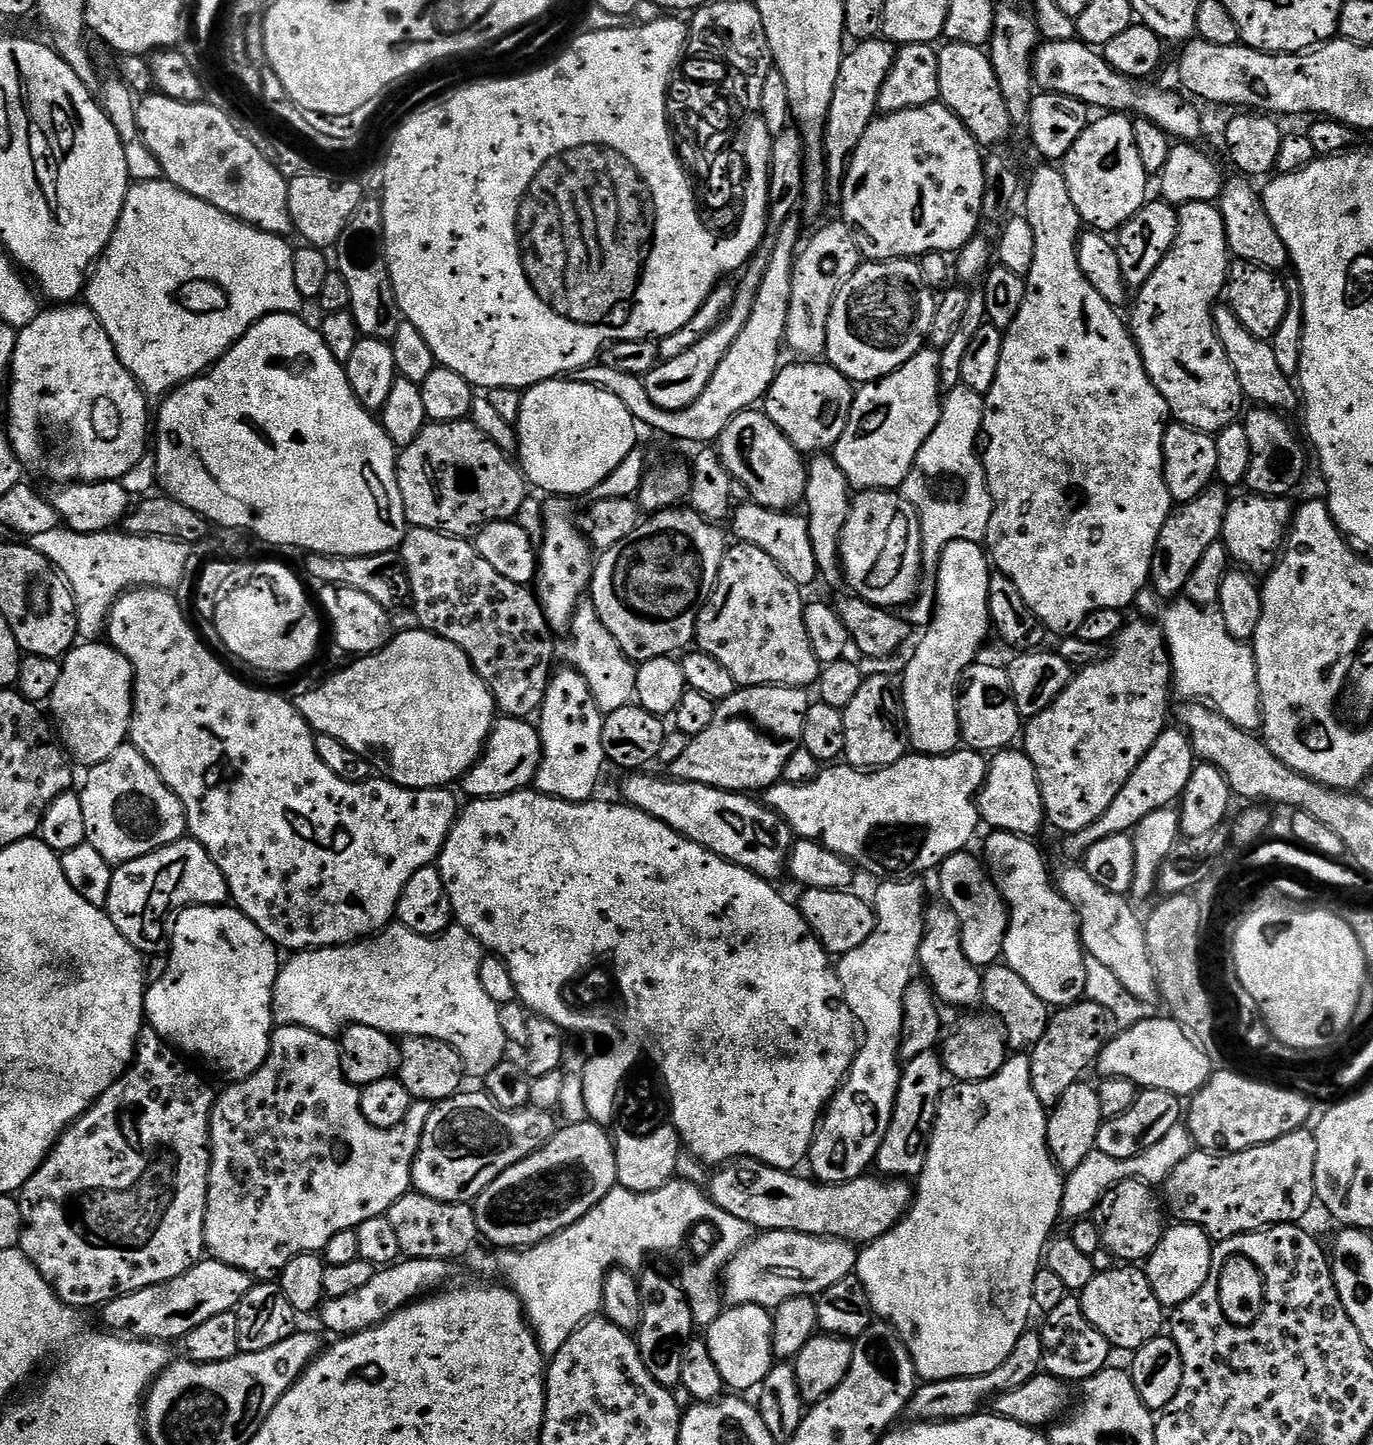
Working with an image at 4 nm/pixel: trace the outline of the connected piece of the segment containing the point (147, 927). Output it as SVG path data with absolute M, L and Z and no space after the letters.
M185 838L119 865L112 874L106 911L136 951L147 954L163 940L165 943L170 918L198 904L224 906L229 900L228 883L222 870L218 870L210 854L197 840Z

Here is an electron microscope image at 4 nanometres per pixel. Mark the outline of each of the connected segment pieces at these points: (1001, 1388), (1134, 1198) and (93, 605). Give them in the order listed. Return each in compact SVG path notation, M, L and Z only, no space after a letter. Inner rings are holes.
M1026 1330L1022 1338L1018 1338L1018 1346L995 1370L990 1374L978 1374L977 1376L959 1376L953 1380L929 1380L921 1383L916 1392L910 1398L910 1402L904 1407L904 1416L912 1422L931 1422L942 1424L946 1420L965 1420L977 1415L984 1403L993 1398L1006 1394L1010 1390L1018 1390L1018 1386L1026 1386L1030 1378L1041 1375L1042 1365L1042 1338L1039 1331Z
M1138 1178L1123 1180L1105 1194L1095 1210L1094 1220L1099 1225L1101 1249L1117 1256L1120 1259L1117 1261L1147 1261L1154 1254L1158 1242L1162 1242L1166 1231L1166 1212L1157 1191L1155 1194L1151 1188L1151 1185Z
M63 526L30 538L28 544L46 557L67 582L76 603L76 634L84 642L96 642L105 635L108 615L112 612L114 602L123 592L131 592L134 588L175 589L175 584L180 584L184 580L184 571L188 568L188 552L190 552L189 545L170 538L129 536L123 530L76 532L73 528Z

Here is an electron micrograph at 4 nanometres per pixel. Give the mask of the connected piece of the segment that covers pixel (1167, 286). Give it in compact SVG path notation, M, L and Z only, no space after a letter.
M1212 202L1181 204L1178 211L1180 225L1174 246L1170 246L1166 258L1158 262L1154 274L1150 274L1148 281L1135 293L1131 305L1130 331L1132 339L1140 347L1140 357L1154 386L1158 386L1162 398L1166 398L1169 413L1179 423L1194 430L1215 434L1237 423L1241 415L1240 407L1246 404L1244 391L1234 374L1234 366L1230 366L1230 358L1226 358L1226 350L1218 338L1212 317L1212 310L1221 299L1228 282L1230 253L1226 242L1226 226L1222 222L1219 207Z

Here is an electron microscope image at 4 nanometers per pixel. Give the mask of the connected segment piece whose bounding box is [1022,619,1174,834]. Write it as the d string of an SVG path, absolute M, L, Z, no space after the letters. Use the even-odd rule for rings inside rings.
M1129 619L1116 637L1114 647L1105 660L1085 663L1055 702L1042 714L1031 717L1022 728L1022 750L1036 771L1044 815L1060 834L1086 830L1090 822L1098 822L1110 810L1110 802L1126 786L1126 778L1134 774L1138 762L1146 758L1146 750L1158 742L1169 723L1168 695L1173 695L1174 681L1163 628L1153 621L1151 624L1148 620Z

